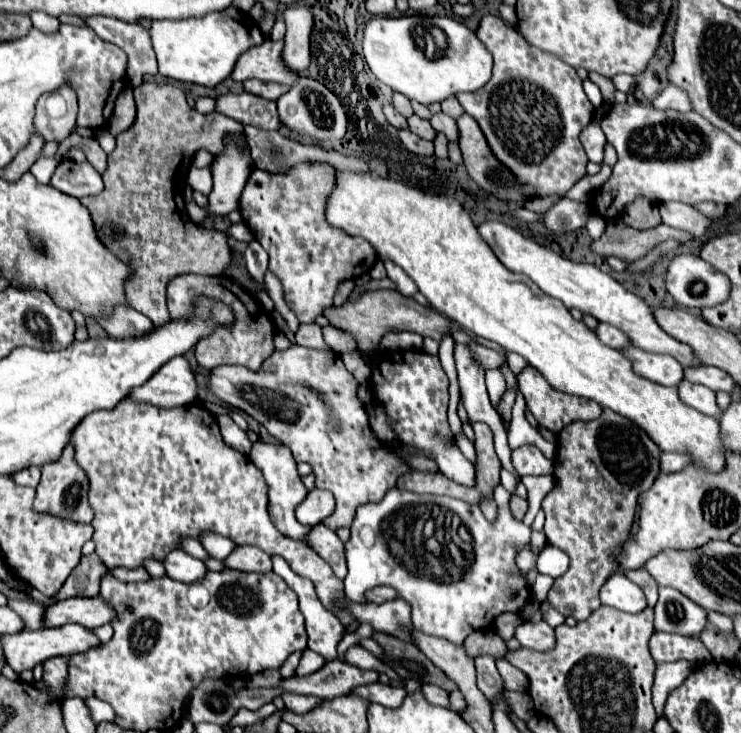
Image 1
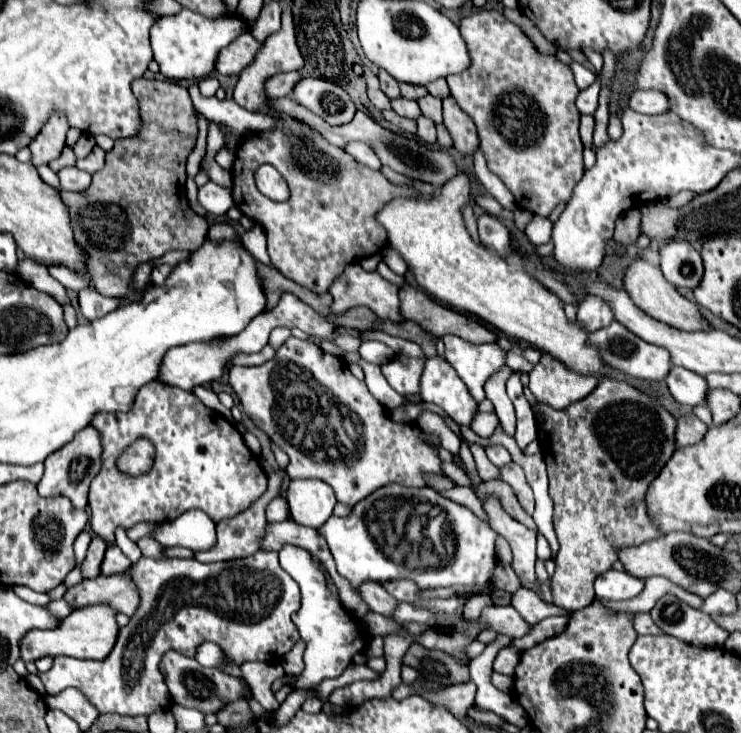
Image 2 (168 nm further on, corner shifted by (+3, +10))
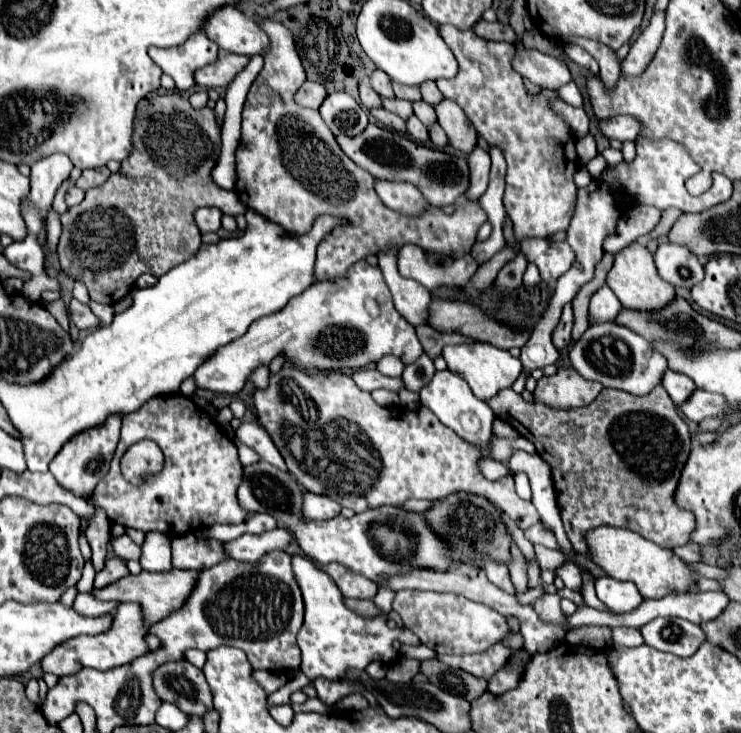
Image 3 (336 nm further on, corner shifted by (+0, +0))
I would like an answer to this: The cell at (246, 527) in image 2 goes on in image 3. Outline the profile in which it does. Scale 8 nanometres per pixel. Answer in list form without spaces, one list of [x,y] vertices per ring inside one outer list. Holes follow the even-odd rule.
[[[193,534],[173,538],[173,568],[203,570],[223,560],[229,560],[229,556],[225,554],[225,542],[219,542],[215,538],[195,540]]]

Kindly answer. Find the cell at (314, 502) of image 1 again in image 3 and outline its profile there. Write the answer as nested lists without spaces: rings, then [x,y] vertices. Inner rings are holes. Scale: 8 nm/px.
[[[311,492],[303,494],[303,506],[301,506],[301,520],[303,522],[331,520],[331,518],[339,516],[339,512],[341,512],[341,506],[337,502],[333,502],[333,498],[311,494]]]

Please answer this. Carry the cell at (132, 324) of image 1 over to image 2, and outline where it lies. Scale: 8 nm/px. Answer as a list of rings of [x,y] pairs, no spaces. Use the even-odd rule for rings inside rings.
[[[88,288],[88,290],[80,290],[78,292],[78,302],[80,302],[80,312],[84,314],[86,320],[96,320],[96,318],[102,318],[106,316],[108,312],[116,310],[120,306],[120,300],[118,298],[108,298],[108,296],[102,296],[98,294],[94,288]]]

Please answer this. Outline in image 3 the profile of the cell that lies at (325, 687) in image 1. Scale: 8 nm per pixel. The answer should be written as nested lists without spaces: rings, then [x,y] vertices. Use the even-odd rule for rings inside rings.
[[[187,660],[165,662],[153,672],[153,684],[163,702],[177,704],[187,714],[203,716],[213,710],[213,694],[205,680],[203,670]]]

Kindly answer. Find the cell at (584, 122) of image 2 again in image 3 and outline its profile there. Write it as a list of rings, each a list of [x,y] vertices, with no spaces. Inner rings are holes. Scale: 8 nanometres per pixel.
[[[591,132],[587,136],[583,136],[583,138],[579,138],[577,144],[575,144],[575,148],[577,148],[581,164],[587,164],[597,154],[597,144],[595,144],[595,138],[593,138]]]

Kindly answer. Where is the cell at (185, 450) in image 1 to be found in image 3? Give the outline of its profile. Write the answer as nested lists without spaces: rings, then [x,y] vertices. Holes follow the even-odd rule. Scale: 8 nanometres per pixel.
[[[161,394],[145,404],[145,410],[123,418],[121,438],[111,460],[111,470],[97,484],[93,504],[105,510],[113,524],[145,532],[163,532],[167,536],[181,536],[209,528],[213,524],[241,524],[247,510],[239,504],[237,488],[243,480],[243,466],[239,462],[235,442],[189,396]],[[139,440],[153,440],[165,454],[165,466],[159,474],[145,480],[143,486],[131,486],[119,472],[119,460],[125,450]]]

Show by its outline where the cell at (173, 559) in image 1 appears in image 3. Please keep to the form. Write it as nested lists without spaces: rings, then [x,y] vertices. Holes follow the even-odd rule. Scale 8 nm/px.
[[[119,536],[119,538],[111,538],[111,544],[113,544],[113,550],[115,554],[133,554],[133,556],[119,556],[123,560],[139,560],[141,558],[141,546],[137,546],[129,536]]]

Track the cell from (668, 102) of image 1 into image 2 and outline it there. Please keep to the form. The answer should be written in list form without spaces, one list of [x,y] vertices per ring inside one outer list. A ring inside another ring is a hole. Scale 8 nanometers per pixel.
[[[636,90],[628,98],[628,106],[640,114],[662,114],[668,110],[668,98],[656,90]]]

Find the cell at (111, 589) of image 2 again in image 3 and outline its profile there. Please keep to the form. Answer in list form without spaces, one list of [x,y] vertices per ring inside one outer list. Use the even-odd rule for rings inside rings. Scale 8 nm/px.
[[[141,570],[137,576],[129,574],[101,590],[93,590],[91,594],[97,600],[107,600],[107,602],[137,602],[141,606],[143,612],[143,622],[145,626],[151,626],[155,622],[159,622],[161,618],[165,618],[169,612],[173,612],[173,608],[179,608],[185,602],[185,596],[189,596],[191,588],[195,586],[197,580],[197,572],[195,570],[171,570],[171,572],[149,572],[149,570]]]

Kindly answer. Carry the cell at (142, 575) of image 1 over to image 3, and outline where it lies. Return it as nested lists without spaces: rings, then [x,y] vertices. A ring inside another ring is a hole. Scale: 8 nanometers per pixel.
[[[109,558],[105,568],[95,578],[95,588],[105,588],[105,586],[117,582],[119,578],[123,578],[127,574],[129,574],[129,570],[125,566],[125,560],[121,560],[121,558]]]

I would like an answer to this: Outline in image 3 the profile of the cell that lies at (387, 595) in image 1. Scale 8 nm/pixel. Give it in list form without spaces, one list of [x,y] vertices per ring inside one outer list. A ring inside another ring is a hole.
[[[399,590],[395,592],[393,610],[401,616],[403,624],[411,628],[425,646],[439,654],[477,654],[485,652],[511,634],[507,618],[493,608],[467,600],[457,594]]]

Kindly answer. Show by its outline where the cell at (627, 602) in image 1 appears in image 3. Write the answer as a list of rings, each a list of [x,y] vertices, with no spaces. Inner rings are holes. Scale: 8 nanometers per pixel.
[[[597,578],[595,590],[597,590],[597,598],[617,614],[633,612],[643,602],[633,582],[621,582],[615,578]]]

